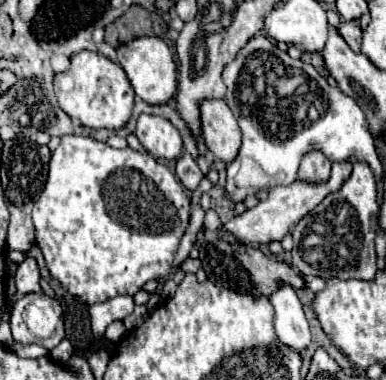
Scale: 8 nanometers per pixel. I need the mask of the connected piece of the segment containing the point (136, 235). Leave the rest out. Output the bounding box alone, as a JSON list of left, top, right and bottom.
[32,135,190,305]

